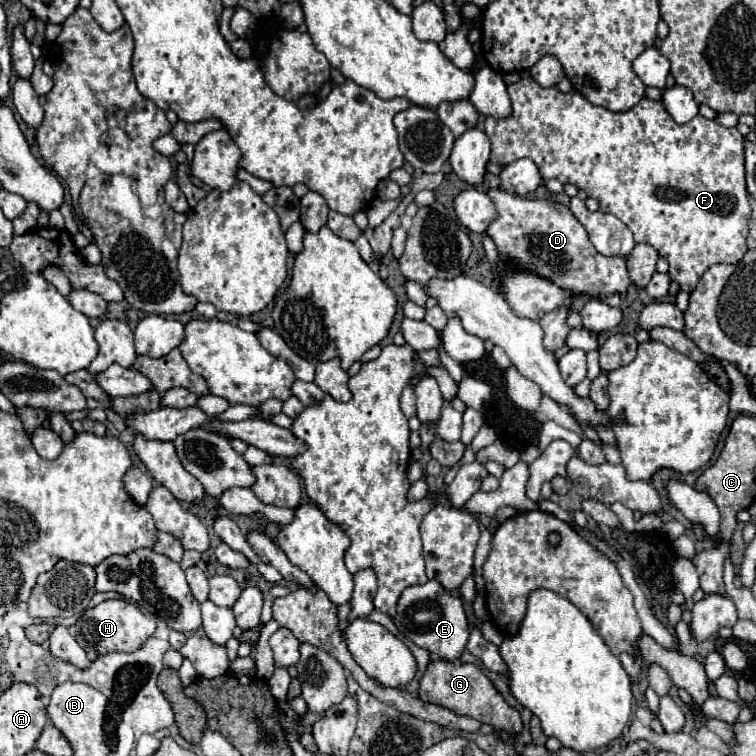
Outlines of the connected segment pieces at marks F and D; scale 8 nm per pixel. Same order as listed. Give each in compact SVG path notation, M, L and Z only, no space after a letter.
M520 79L516 83L508 85L508 95L512 101L512 115L504 117L504 119L496 119L496 117L487 117L484 121L484 131L488 135L491 142L490 161L498 163L498 165L508 165L514 163L522 157L532 159L542 177L544 179L558 179L560 183L572 183L580 189L584 189L590 197L600 201L600 209L606 213L616 215L632 233L634 233L634 241L636 243L648 243L652 245L660 257L664 257L670 263L670 271L668 275L672 277L672 281L676 281L682 291L692 291L698 283L698 279L704 275L704 271L710 265L716 263L738 263L744 253L746 253L746 235L748 235L748 219L750 219L750 203L748 203L748 191L746 191L746 181L744 181L744 137L740 135L740 131L736 127L728 129L724 125L720 125L718 121L710 121L702 115L696 115L690 123L686 125L678 125L674 123L674 119L668 115L668 111L664 109L662 103L658 101L650 101L650 99L642 99L642 103L638 103L638 107L632 107L626 113L612 113L606 111L604 107L594 107L590 103L586 103L586 99L582 99L582 95L578 95L578 91L570 91L570 93L560 93L556 87L550 89L542 89L538 83L534 83L534 79Z
M488 189L486 193L498 211L486 233L494 239L500 259L510 259L520 267L530 267L530 271L554 279L558 287L574 291L574 295L586 293L590 297L606 297L616 291L626 293L630 279L626 275L624 257L600 255L588 241L586 229L578 219L574 219L568 207L556 201L524 199L506 193L504 189Z

